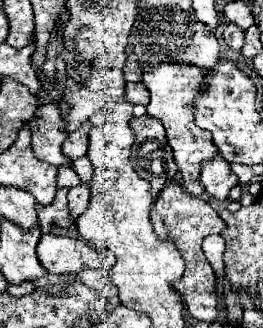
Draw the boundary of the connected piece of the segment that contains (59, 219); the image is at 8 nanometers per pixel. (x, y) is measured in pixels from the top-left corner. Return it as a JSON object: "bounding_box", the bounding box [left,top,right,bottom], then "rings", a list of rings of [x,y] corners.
{"bounding_box":[36,188,72,234],"rings":[[[60,188],[58,194],[56,194],[56,198],[54,198],[54,202],[50,206],[36,204],[40,228],[42,228],[44,234],[48,234],[50,228],[70,228],[72,226],[72,218],[70,218],[66,194],[68,194],[68,190]]]}

